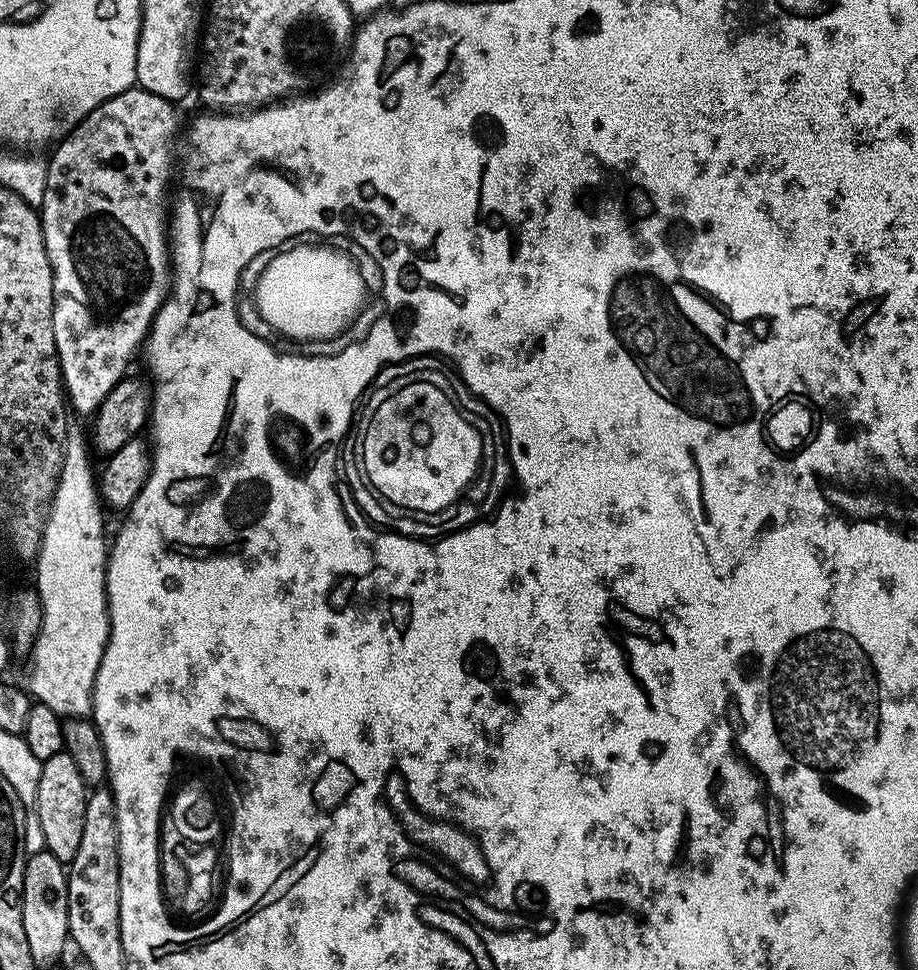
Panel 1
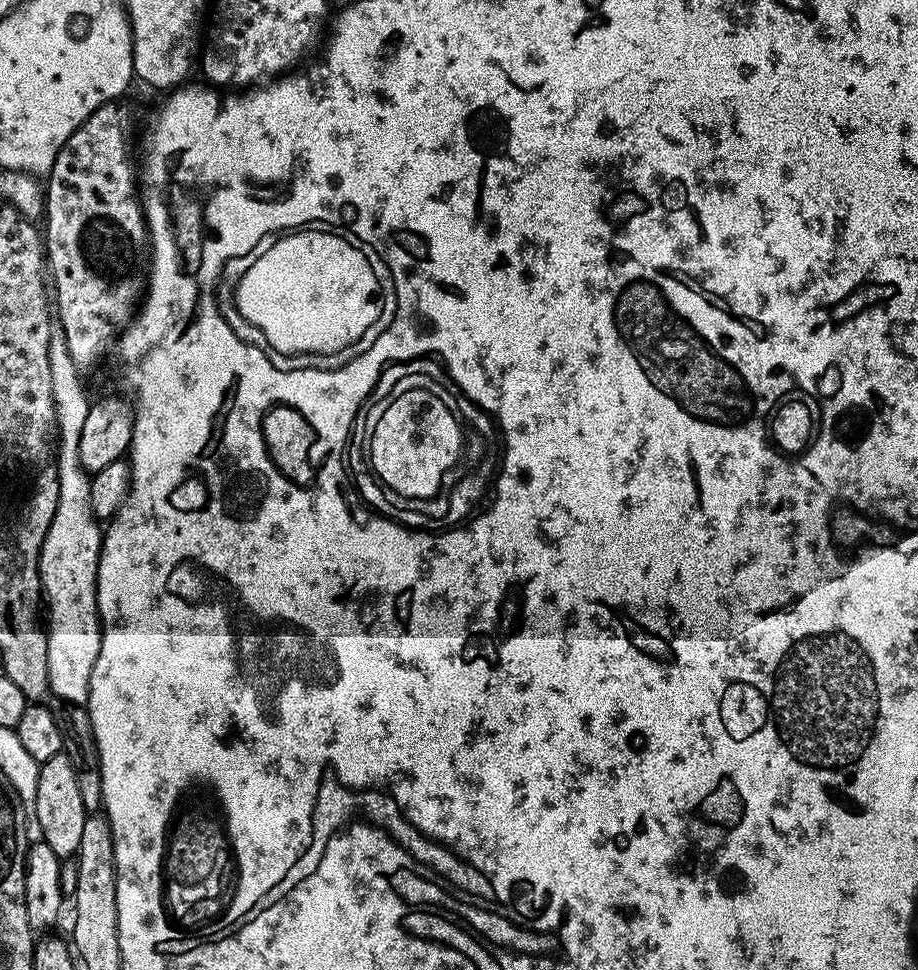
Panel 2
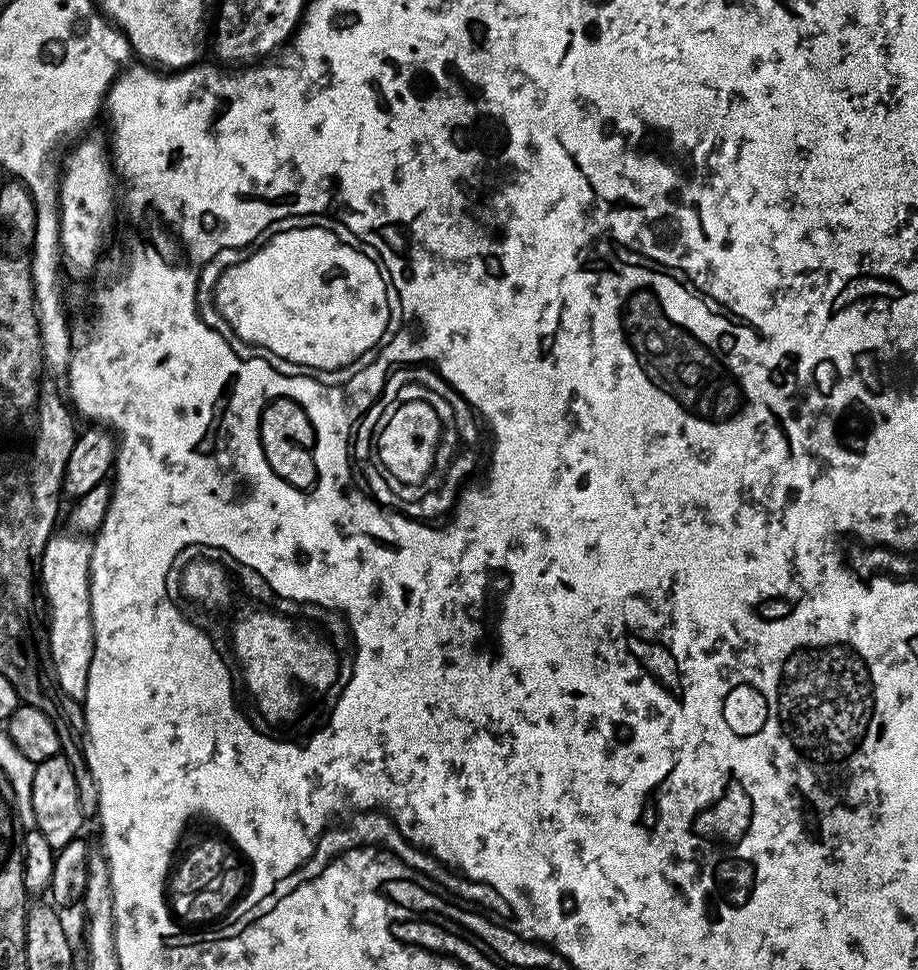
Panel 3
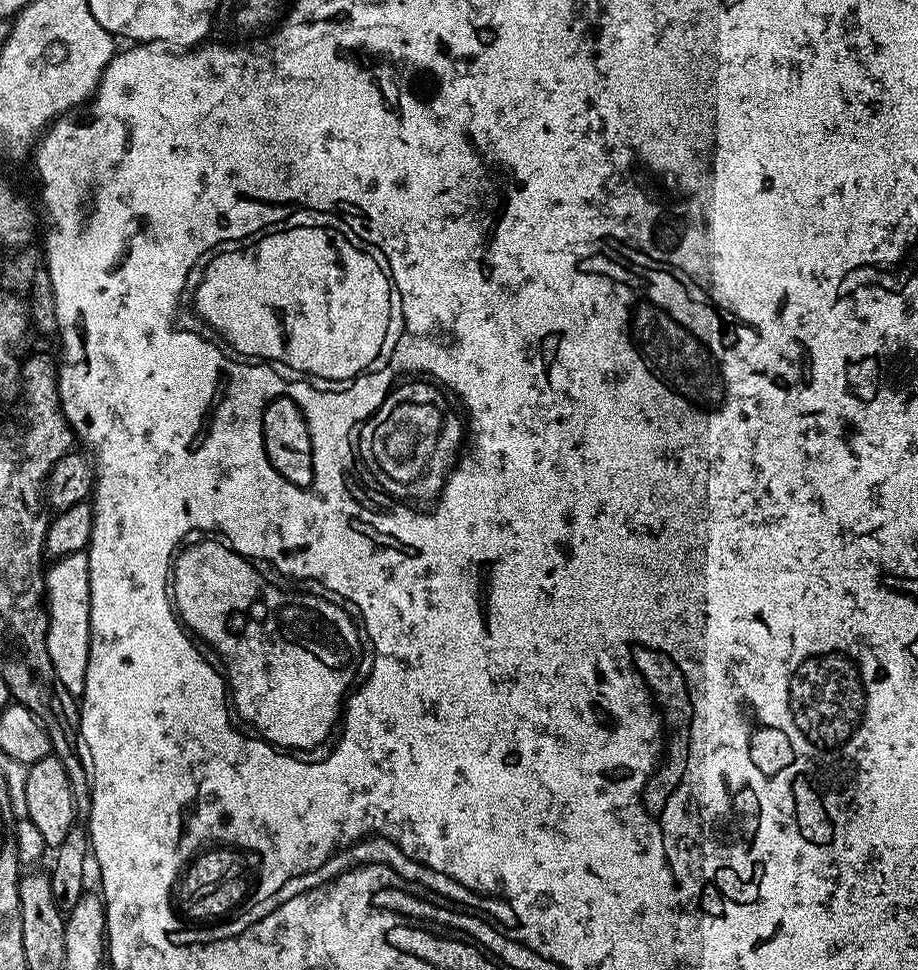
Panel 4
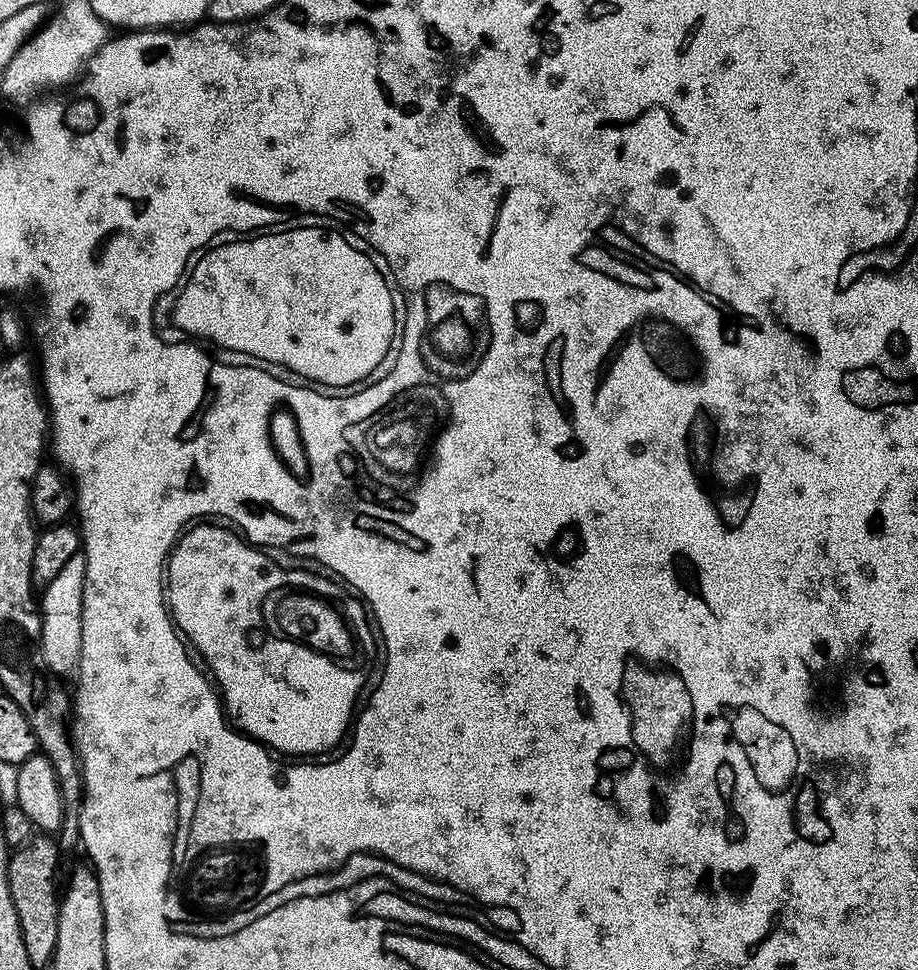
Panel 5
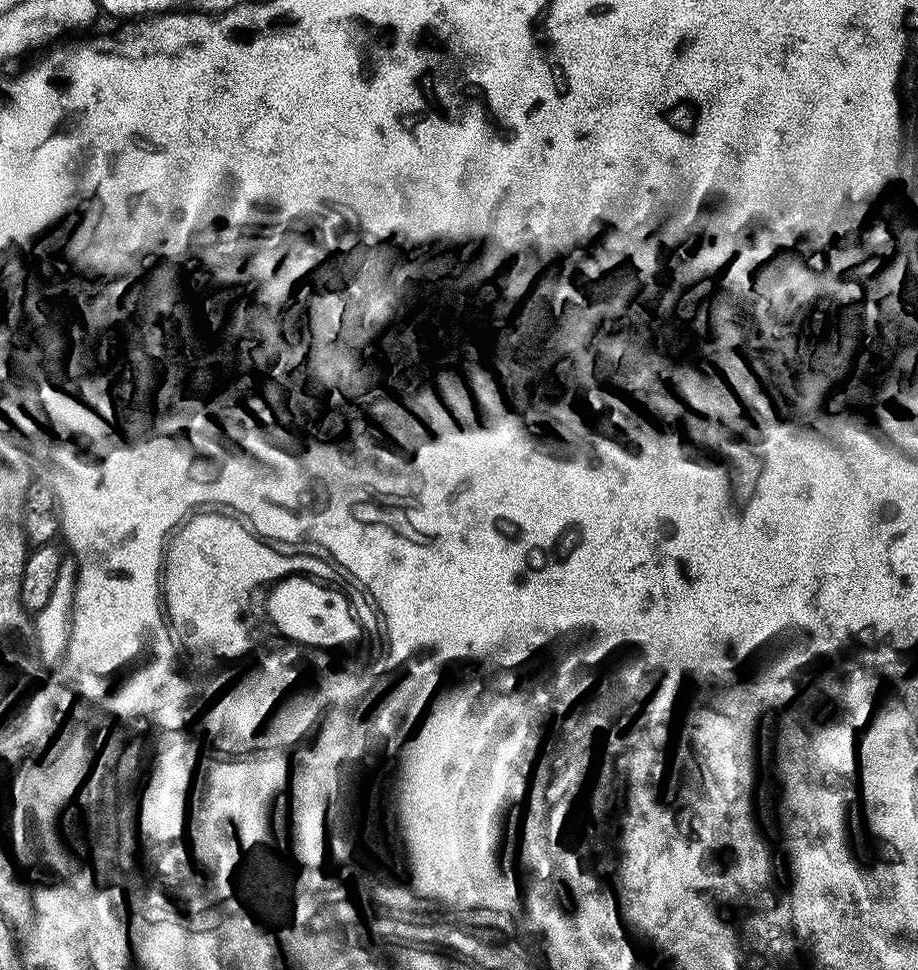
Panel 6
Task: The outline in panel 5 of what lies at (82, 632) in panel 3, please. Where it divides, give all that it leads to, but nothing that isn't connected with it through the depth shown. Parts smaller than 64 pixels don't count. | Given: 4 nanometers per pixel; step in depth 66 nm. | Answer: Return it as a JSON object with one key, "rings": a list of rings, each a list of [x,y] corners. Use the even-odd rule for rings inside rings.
{"rings":[[[83,555],[70,558],[61,572],[54,577],[54,582],[43,585],[42,595],[38,600],[40,621],[42,622],[42,654],[46,658],[46,666],[57,677],[65,678],[80,667],[80,651],[82,650],[82,610],[84,609],[84,583],[86,582],[86,562]]]}

